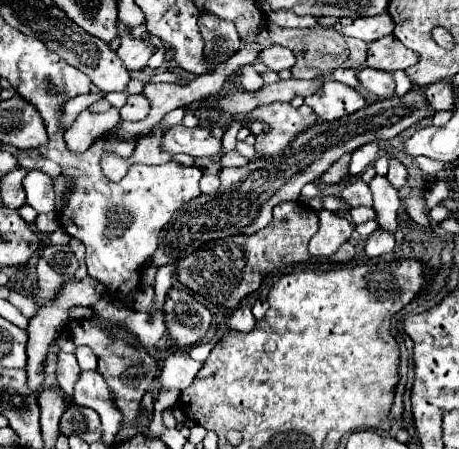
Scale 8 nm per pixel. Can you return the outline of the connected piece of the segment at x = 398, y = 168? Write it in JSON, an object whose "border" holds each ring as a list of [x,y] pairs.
{"border":[[[395,157],[389,159],[389,173],[387,173],[387,179],[389,183],[395,187],[395,189],[401,189],[405,185],[405,179],[407,179],[407,169],[403,163],[399,163]]]}

